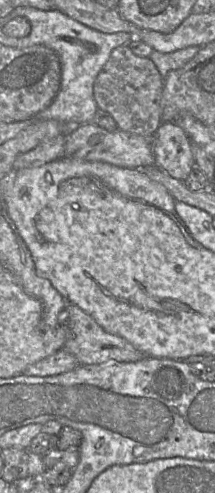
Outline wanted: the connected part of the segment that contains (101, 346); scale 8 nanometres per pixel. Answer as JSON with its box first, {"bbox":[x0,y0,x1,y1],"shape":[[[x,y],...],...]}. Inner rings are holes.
{"bbox":[61,303,146,365],"shape":[[[68,303],[65,307],[68,311],[68,321],[66,328],[68,338],[61,348],[74,355],[79,365],[98,365],[109,362],[136,362],[146,357],[146,355],[136,349],[123,337],[105,331],[89,314],[73,303]]]}

